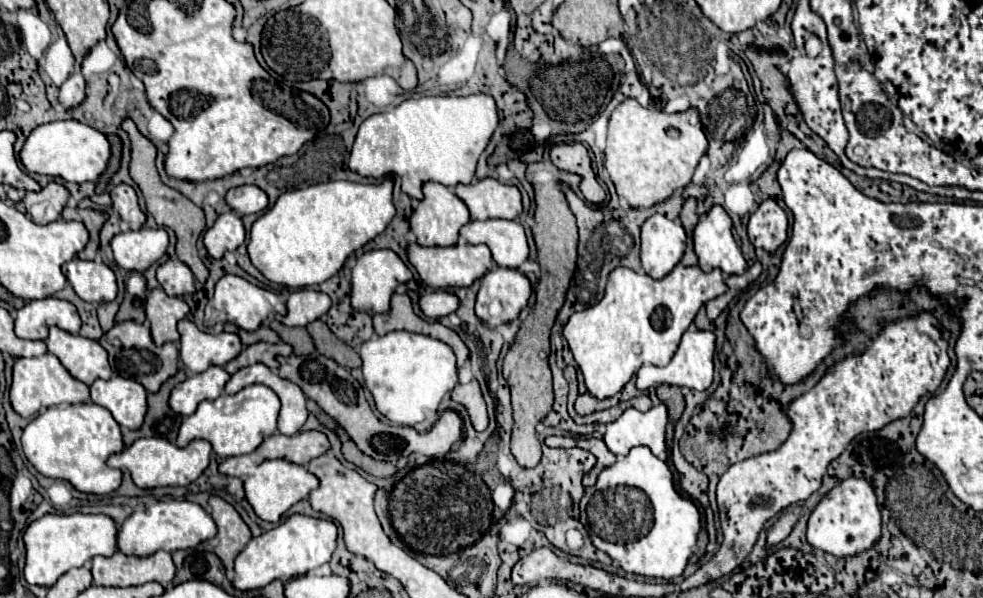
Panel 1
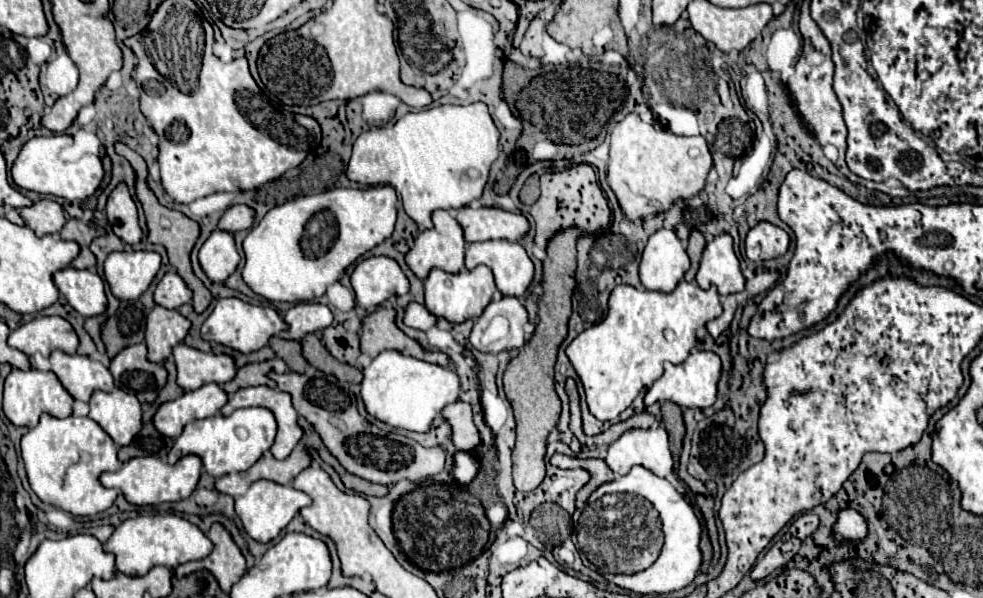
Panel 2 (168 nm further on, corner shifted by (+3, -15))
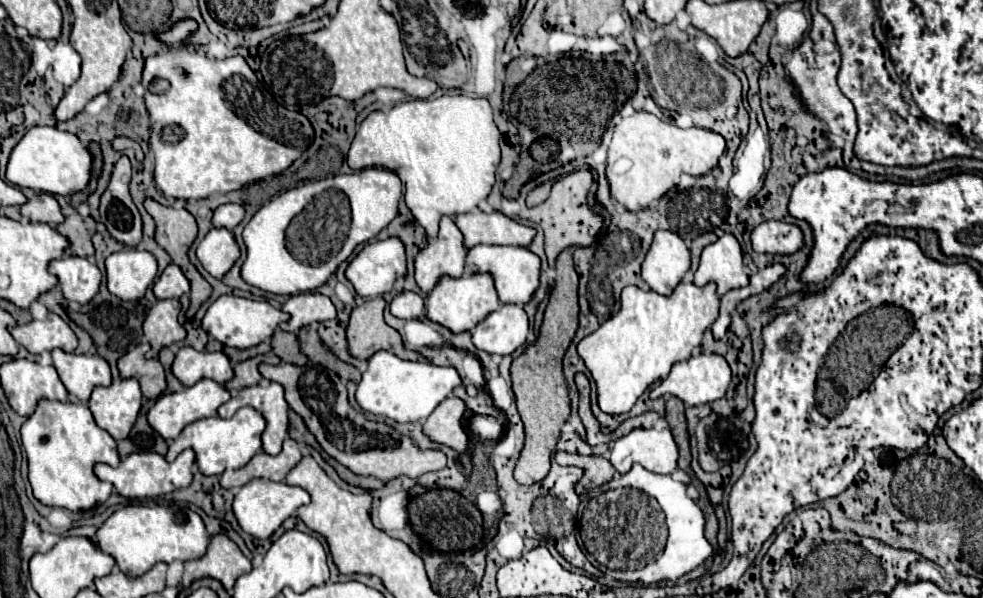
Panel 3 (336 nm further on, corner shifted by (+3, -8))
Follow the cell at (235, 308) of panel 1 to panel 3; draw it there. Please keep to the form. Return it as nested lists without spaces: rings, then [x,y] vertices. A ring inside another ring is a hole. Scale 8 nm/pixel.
[[[222,295],[218,297],[206,311],[204,319],[202,319],[202,329],[212,335],[216,341],[228,345],[228,347],[238,347],[238,349],[250,349],[258,343],[262,343],[264,339],[270,339],[274,329],[282,323],[288,321],[290,317],[272,307],[268,301],[254,301],[254,299],[244,299],[244,297],[236,297],[236,295]]]

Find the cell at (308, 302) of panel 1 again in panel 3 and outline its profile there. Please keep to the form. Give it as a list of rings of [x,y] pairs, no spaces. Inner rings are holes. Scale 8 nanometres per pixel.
[[[320,293],[294,295],[282,305],[282,311],[290,313],[290,321],[282,323],[280,327],[290,333],[298,333],[306,325],[322,323],[322,321],[336,317],[336,309],[332,301]]]

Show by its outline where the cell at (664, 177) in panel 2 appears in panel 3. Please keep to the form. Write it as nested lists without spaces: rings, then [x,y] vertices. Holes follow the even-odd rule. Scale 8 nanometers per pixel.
[[[636,111],[614,127],[608,147],[606,177],[612,197],[628,211],[640,211],[676,187],[682,175],[704,175],[716,167],[724,147],[724,139],[712,131],[698,127],[680,129],[652,113]]]

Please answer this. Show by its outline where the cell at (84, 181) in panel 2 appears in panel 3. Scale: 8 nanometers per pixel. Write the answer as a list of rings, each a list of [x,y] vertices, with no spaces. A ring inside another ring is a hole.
[[[32,127],[12,149],[6,179],[18,187],[30,187],[34,191],[70,197],[86,189],[90,181],[90,171],[92,155],[76,135],[60,131],[56,127]]]

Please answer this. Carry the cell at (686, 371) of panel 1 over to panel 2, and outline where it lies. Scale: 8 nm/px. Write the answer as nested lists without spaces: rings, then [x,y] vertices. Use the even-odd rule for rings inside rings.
[[[694,350],[686,362],[674,366],[668,364],[666,372],[660,380],[654,382],[654,386],[648,390],[644,404],[650,406],[654,402],[674,402],[682,408],[706,408],[712,406],[716,400],[716,392],[718,392],[718,382],[720,382],[720,374],[722,374],[722,360],[714,354],[714,352],[698,352]]]

